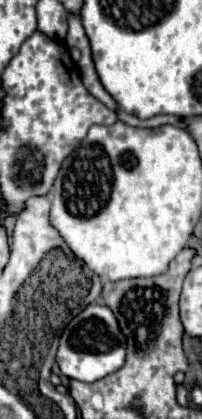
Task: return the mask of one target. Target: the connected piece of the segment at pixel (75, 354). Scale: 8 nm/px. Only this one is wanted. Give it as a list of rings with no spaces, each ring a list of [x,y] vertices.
[[[88,305],[64,329],[56,353],[56,363],[62,375],[66,375],[68,379],[92,383],[120,369],[124,363],[124,355],[126,355],[126,341],[114,313],[106,305]]]

